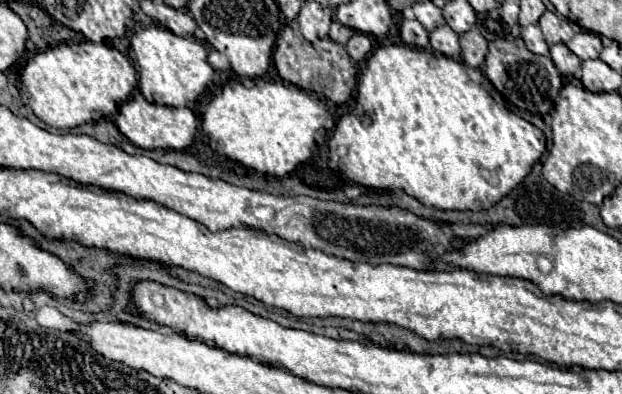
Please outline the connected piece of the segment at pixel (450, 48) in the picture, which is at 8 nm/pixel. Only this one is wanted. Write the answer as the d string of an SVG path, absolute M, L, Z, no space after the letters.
M442 26L430 32L430 46L434 52L440 52L444 56L452 56L452 58L460 56L458 34L450 26Z

